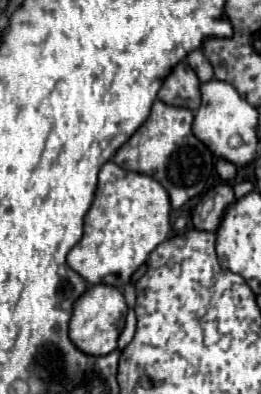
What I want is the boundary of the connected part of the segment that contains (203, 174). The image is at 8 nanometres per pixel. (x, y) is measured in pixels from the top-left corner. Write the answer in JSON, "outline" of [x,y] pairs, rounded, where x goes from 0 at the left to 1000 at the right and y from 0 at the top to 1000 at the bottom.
{"outline":[[[594,256],[571,302],[502,343],[502,353],[456,373],[433,409],[487,434],[556,439],[609,459],[648,490],[655,525],[686,530],[724,505],[762,495],[816,439],[816,388],[732,332],[739,282],[709,272],[663,272],[625,256]]]}

